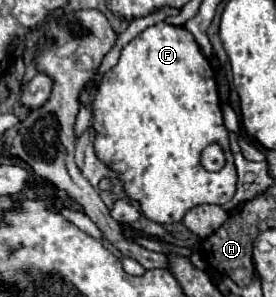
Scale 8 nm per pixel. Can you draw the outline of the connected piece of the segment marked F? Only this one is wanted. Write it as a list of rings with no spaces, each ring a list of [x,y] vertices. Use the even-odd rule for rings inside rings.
[[[156,23],[138,33],[120,53],[116,67],[104,73],[92,103],[92,127],[96,131],[96,157],[108,165],[124,183],[124,193],[130,201],[140,203],[144,217],[156,223],[178,223],[196,205],[228,203],[236,193],[236,167],[230,153],[228,129],[224,127],[222,107],[214,71],[202,55],[194,35],[184,27]],[[208,143],[220,143],[226,153],[226,167],[210,173],[200,165],[200,153]]]

